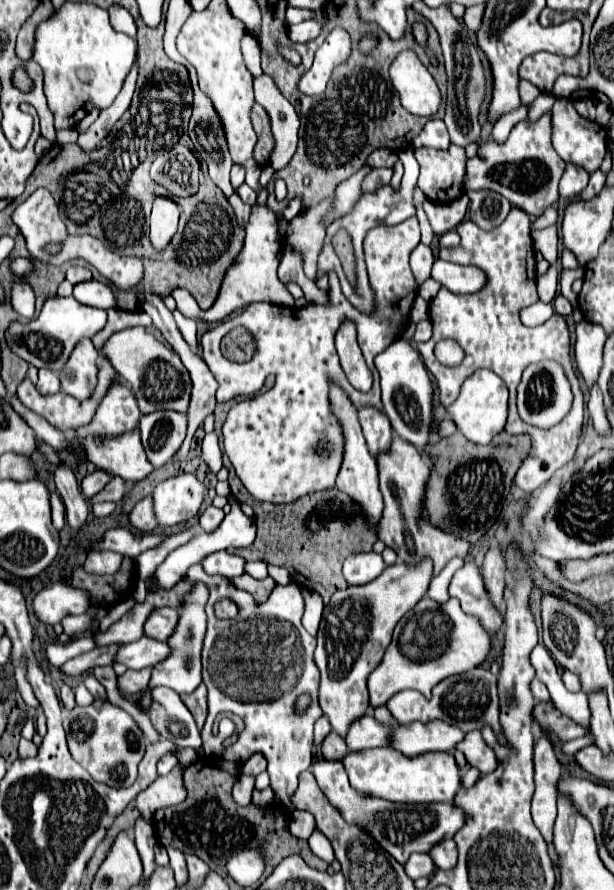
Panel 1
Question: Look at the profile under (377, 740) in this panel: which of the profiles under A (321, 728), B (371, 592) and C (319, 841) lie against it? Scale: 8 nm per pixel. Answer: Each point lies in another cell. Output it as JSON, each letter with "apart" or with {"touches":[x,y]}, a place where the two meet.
{"A":"apart","B":{"touches":[354,721]},"C":"apart"}

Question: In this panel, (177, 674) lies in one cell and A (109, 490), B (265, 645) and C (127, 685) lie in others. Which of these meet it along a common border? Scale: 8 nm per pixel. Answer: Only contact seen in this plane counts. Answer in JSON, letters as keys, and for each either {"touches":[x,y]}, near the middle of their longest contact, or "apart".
{"A":"apart","B":{"touches":[206,625]},"C":{"touches":[149,680]}}

